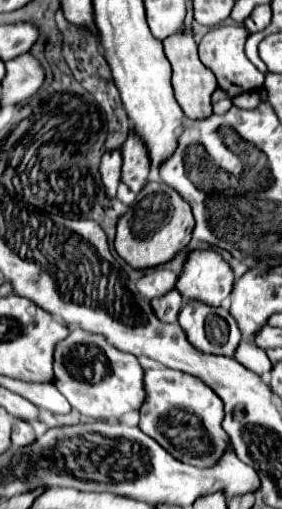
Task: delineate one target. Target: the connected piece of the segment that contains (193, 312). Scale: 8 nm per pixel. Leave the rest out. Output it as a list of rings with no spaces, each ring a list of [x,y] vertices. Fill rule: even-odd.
[[[187,302],[183,310],[179,312],[179,324],[187,334],[187,340],[197,350],[203,350],[205,354],[223,354],[233,356],[235,348],[239,344],[239,328],[235,320],[231,318],[229,310],[225,308],[211,308],[211,306],[199,306],[199,302]],[[209,318],[219,320],[219,330],[229,330],[229,340],[221,344],[213,344],[207,338],[207,324]]]

